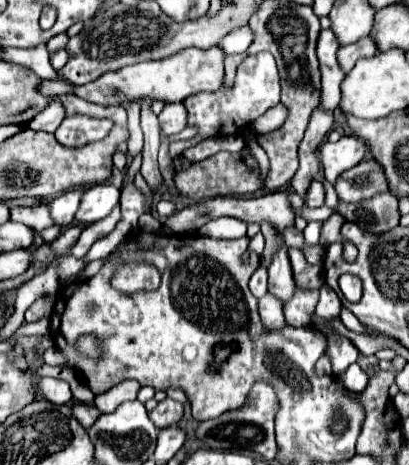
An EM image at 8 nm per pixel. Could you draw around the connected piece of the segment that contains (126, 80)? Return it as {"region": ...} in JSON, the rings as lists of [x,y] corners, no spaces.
{"region":[[[220,47],[212,49],[182,49],[166,59],[158,61],[142,61],[138,65],[122,67],[114,73],[104,73],[102,77],[82,85],[82,87],[68,87],[60,81],[42,81],[40,93],[46,97],[52,95],[64,95],[64,93],[76,93],[78,97],[98,103],[98,105],[124,105],[128,101],[164,101],[164,103],[180,103],[190,95],[196,95],[200,91],[216,91],[222,85],[224,79],[224,53]]]}

